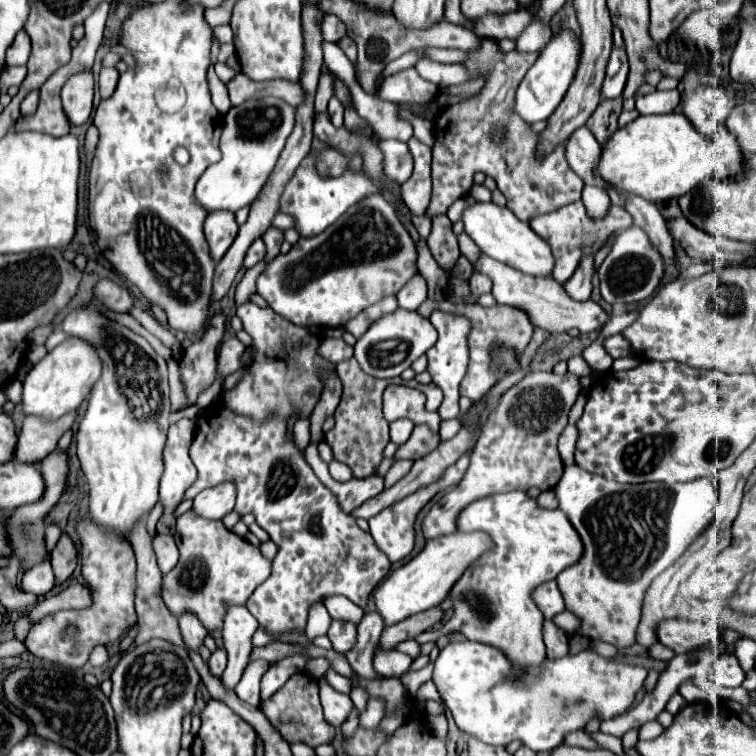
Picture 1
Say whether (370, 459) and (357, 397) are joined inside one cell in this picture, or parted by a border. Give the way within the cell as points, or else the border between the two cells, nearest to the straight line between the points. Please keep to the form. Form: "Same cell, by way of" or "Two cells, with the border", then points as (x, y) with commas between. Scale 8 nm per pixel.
Same cell, by way of (357, 420)

